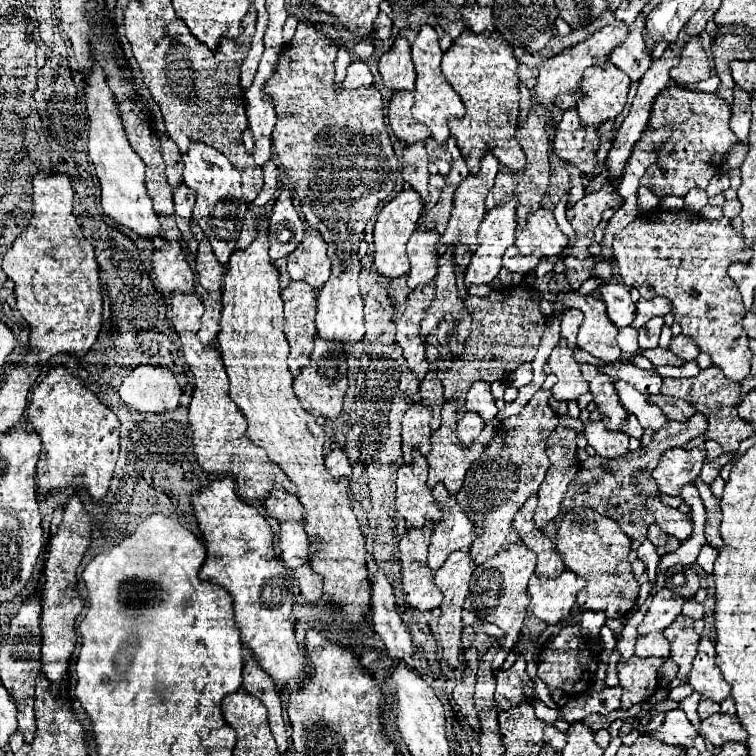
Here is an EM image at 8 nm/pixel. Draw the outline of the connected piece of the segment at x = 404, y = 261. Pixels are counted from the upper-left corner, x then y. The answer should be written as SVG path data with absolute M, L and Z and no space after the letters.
M414 189L402 190L393 201L389 201L381 209L381 213L375 221L375 229L373 229L373 243L375 243L373 263L381 275L391 277L391 279L399 279L409 273L409 259L407 259L405 247L407 247L411 233L419 225L417 221L421 217L421 211L423 211L423 201Z

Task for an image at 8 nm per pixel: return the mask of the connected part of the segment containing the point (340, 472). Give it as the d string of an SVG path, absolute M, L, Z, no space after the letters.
M335 449L335 451L329 451L325 455L325 467L327 471L333 475L333 477L345 477L345 475L351 475L351 463L347 461L345 453Z

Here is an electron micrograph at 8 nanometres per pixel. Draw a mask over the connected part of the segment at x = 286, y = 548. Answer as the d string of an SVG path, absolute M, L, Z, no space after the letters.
M281 523L279 525L279 559L283 567L297 569L307 563L307 533L303 523Z

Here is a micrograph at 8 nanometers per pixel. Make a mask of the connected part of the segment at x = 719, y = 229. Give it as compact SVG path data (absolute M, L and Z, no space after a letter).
M681 209L679 213L655 211L651 215L639 215L621 231L619 241L613 241L613 261L619 267L619 275L625 285L635 287L645 299L651 299L655 295L667 297L671 301L671 315L681 325L683 335L693 339L701 353L709 353L713 365L721 369L733 383L741 383L743 377L749 375L753 353L747 347L747 333L741 325L741 319L745 315L741 293L735 281L727 275L727 267L735 261L747 263L751 255L751 251L745 251L741 233L733 231L727 217L719 221L707 221L697 213L685 209Z

